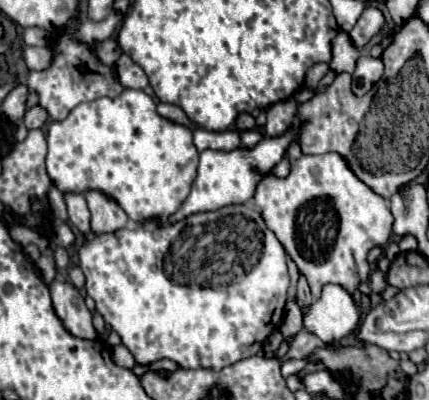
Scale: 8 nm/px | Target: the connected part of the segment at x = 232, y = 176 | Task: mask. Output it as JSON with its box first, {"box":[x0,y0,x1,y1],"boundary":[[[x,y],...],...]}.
{"box":[169,129,299,223],"boundary":[[[291,129],[279,137],[263,137],[263,141],[253,147],[253,149],[247,149],[247,147],[239,147],[235,151],[229,151],[229,153],[223,153],[223,151],[203,151],[199,155],[199,163],[197,163],[197,177],[191,185],[191,193],[189,197],[183,201],[183,205],[179,207],[179,211],[175,215],[171,215],[169,223],[175,223],[175,221],[181,221],[193,213],[203,213],[203,211],[215,211],[215,209],[221,209],[221,207],[227,207],[227,205],[243,205],[247,203],[253,193],[255,193],[255,187],[259,183],[259,177],[261,173],[271,173],[273,165],[277,165],[287,147],[293,143],[293,141],[299,141],[299,137],[295,133],[291,133]]]}

